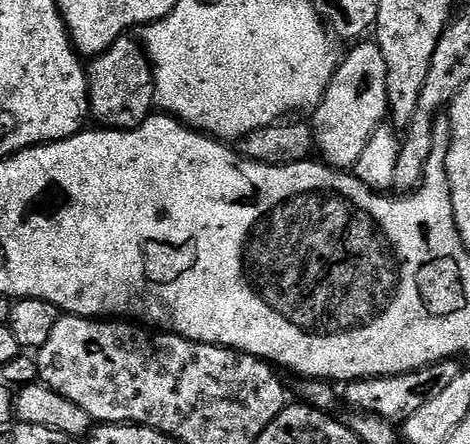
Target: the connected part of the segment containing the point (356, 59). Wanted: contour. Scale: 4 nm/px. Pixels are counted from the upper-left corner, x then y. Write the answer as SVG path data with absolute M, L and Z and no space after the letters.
M361 41L350 47L353 48L349 56L338 62L337 72L331 77L321 104L311 115L316 154L326 167L338 169L353 168L367 141L371 141L371 133L383 126L389 113L387 65L383 62L383 53L373 41Z

